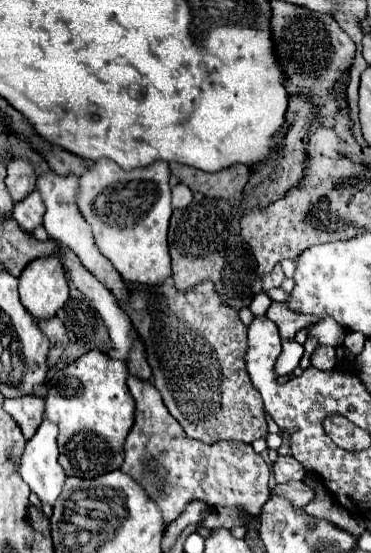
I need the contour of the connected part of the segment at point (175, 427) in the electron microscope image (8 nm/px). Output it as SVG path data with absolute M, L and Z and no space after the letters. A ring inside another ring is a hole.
M128 377L128 389L136 401L136 421L124 443L126 459L120 471L130 475L158 505L164 531L190 501L204 501L208 507L238 507L250 517L260 515L270 497L270 468L267 463L256 465L256 451L251 444L220 441L206 445L188 438L180 423L168 413L160 393L156 393L150 381Z

